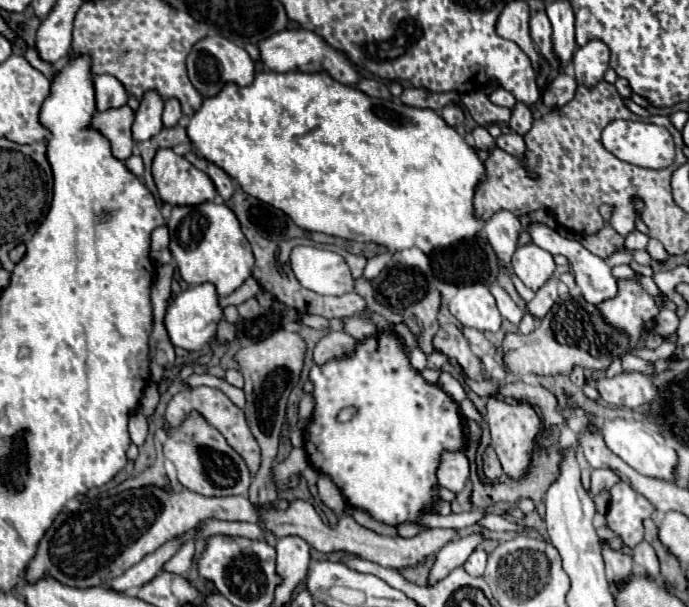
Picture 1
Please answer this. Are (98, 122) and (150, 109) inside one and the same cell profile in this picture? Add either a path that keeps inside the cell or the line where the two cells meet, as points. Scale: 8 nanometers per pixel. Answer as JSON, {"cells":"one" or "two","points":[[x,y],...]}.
{"cells":"two","points":[[134,113],[132,135],[133,140],[135,140],[136,143]]}

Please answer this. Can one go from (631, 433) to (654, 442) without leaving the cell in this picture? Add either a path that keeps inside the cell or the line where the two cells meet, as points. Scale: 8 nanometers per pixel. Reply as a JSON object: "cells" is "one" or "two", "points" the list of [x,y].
{"cells":"one","points":[[643,439]]}

